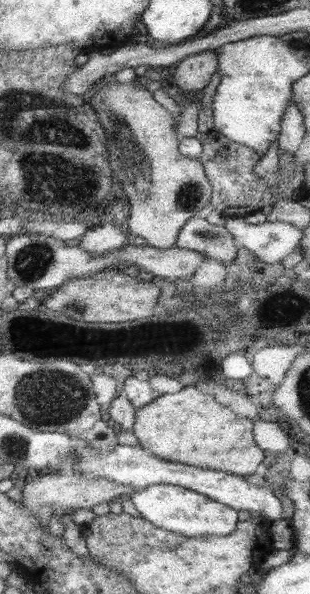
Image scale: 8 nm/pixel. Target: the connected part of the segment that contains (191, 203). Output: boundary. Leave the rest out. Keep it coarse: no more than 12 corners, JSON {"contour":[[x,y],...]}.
{"contour":[[93,84],[128,230],[161,249],[212,202],[144,85]]}

